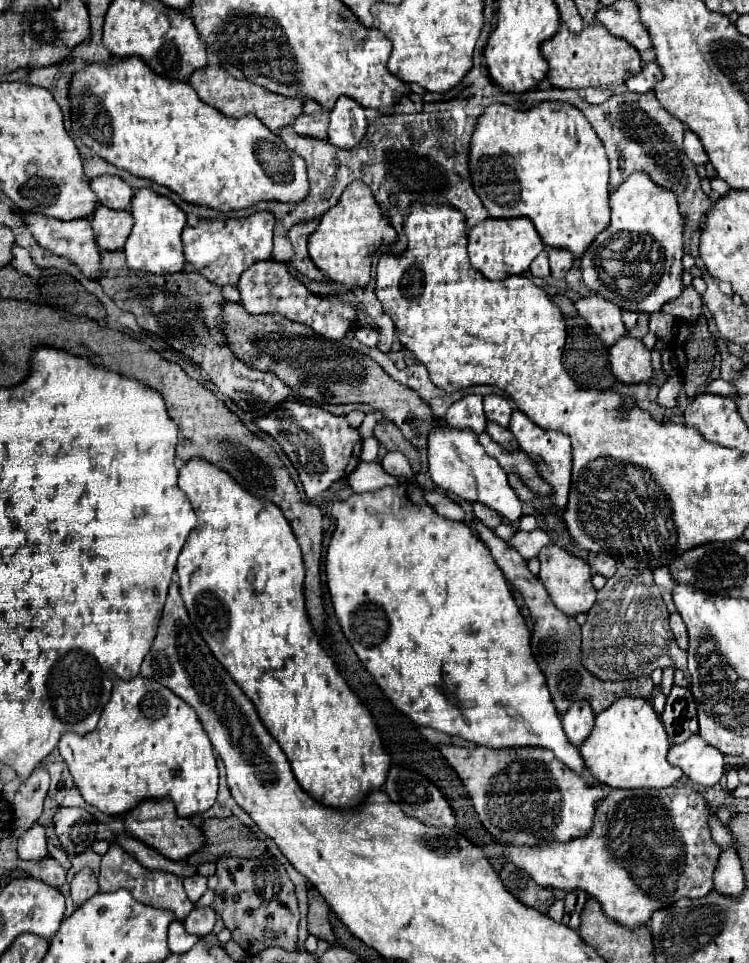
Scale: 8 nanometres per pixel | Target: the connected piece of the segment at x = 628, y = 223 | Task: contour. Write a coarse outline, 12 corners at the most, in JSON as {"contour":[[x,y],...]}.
{"contour":[[633,173],[579,259],[623,311],[683,293],[675,193]]}

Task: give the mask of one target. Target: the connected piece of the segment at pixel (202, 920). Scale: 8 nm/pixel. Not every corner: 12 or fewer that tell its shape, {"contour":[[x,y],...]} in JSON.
{"contour":[[193,909],[183,921],[187,933],[205,937],[213,931],[215,911]]}

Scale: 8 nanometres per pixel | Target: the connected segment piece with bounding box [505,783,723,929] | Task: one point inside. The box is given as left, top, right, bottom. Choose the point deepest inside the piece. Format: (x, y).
(648, 848)

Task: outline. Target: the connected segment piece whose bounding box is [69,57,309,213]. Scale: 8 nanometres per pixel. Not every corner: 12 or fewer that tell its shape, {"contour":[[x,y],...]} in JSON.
{"contour":[[139,57],[69,87],[107,163],[219,213],[309,193],[303,157]]}

